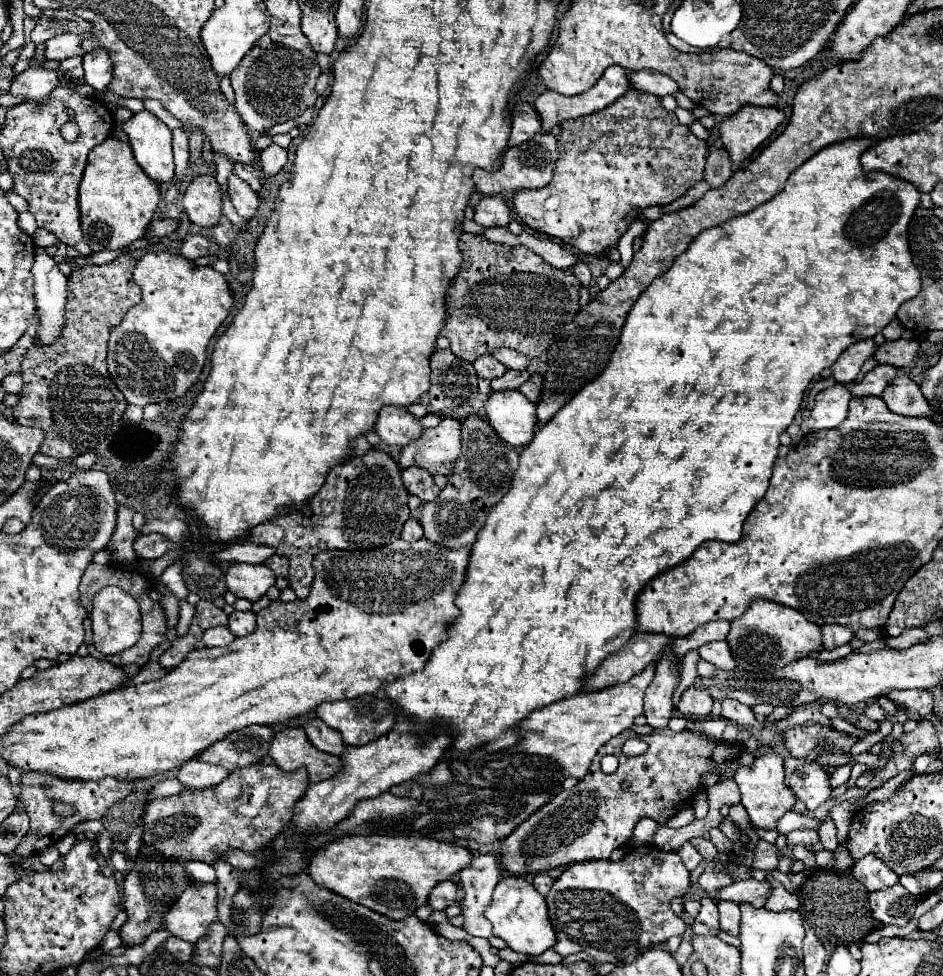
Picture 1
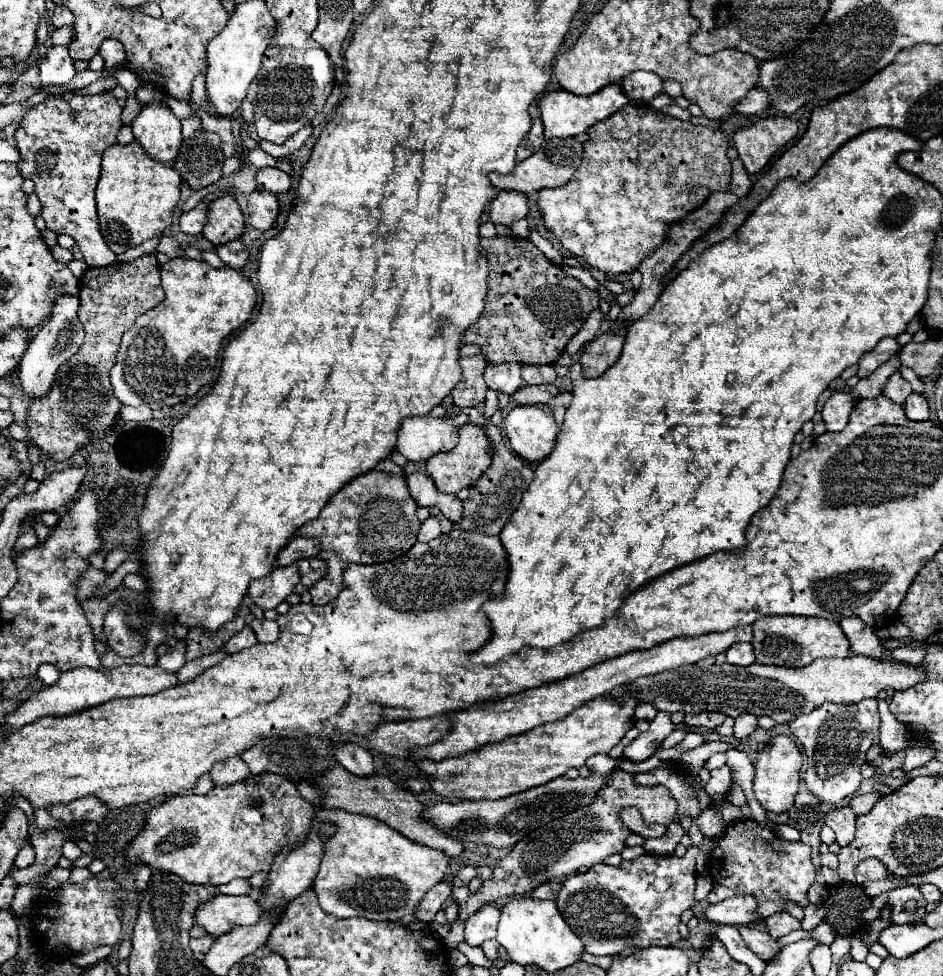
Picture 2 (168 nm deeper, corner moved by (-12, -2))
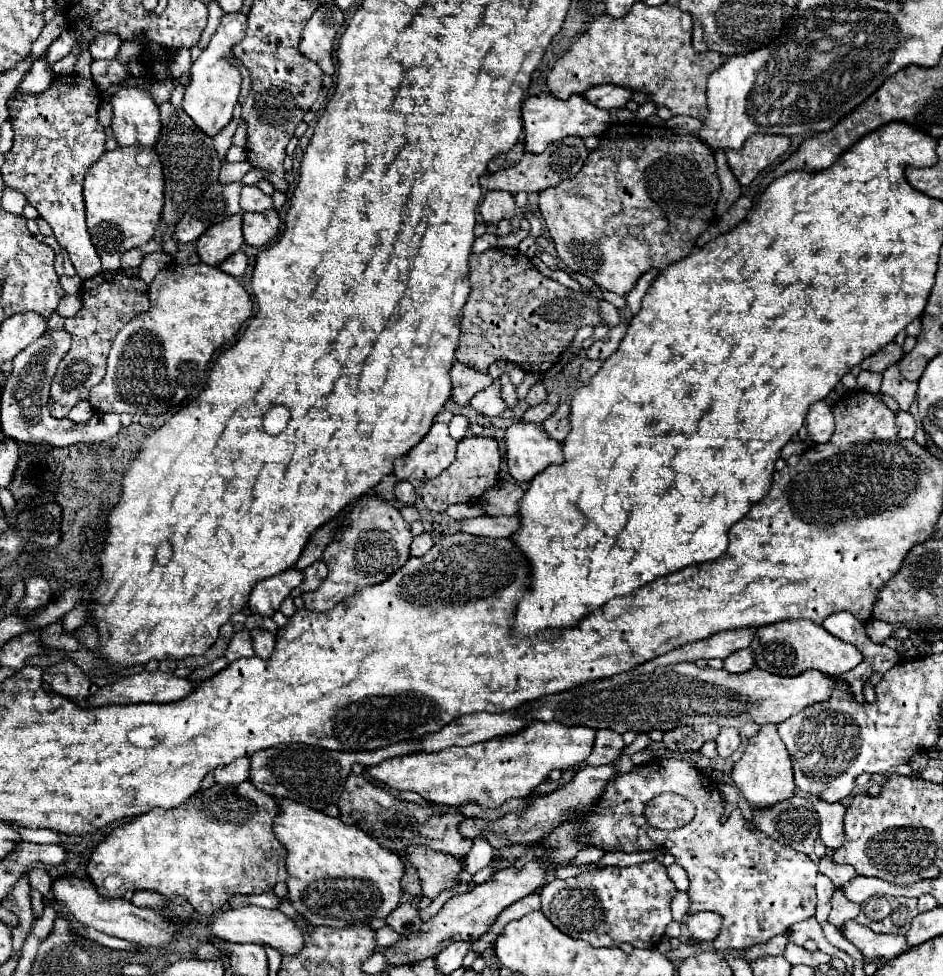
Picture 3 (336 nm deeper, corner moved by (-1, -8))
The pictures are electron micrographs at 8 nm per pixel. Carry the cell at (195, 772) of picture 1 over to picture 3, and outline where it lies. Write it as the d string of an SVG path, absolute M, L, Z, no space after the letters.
M237 759L229 765L221 765L215 769L215 781L221 785L239 785L249 779L251 761L249 759Z

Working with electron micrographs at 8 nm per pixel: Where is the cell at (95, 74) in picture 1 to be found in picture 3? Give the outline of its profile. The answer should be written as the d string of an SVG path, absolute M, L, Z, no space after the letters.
M97 33L93 43L89 45L89 51L93 59L113 59L121 47L121 37L117 33Z

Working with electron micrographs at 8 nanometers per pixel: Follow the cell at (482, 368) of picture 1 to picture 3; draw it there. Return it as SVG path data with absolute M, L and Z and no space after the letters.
M501 375L501 399L507 403L507 407L513 407L517 399L517 387L511 383L509 375Z

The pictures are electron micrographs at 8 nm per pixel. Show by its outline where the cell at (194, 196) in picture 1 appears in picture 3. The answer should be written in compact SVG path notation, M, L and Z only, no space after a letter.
M241 215L229 217L229 221L217 223L209 227L197 239L197 255L203 263L219 267L221 261L231 257L243 247L243 233L241 233Z

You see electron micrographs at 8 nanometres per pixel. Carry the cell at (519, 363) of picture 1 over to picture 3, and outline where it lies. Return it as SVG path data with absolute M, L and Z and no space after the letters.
M539 381L531 391L529 391L529 395L527 395L527 403L529 405L539 405L541 401L545 401L545 397L547 397L547 391L545 391L545 387L543 387L543 383Z

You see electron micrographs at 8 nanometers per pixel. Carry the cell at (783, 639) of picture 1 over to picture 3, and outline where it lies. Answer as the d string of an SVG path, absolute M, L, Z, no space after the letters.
M791 619L791 621L765 625L757 629L757 637L753 639L751 649L755 653L755 665L759 669L781 677L795 677L807 669L817 669L829 675L843 675L863 661L863 655L855 645L833 637L823 625L817 625L813 621Z

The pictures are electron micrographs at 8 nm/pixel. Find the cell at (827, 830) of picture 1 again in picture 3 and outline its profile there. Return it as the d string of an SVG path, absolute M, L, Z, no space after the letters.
M817 801L815 809L821 819L821 841L831 849L839 849L839 845L845 841L845 833L843 833L845 807L841 803Z

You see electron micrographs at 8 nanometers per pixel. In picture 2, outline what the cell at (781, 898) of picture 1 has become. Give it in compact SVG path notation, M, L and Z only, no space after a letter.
M774 913L768 919L764 919L764 929L770 933L772 939L778 939L782 935L788 935L794 929L800 929L800 921L792 917L790 913Z

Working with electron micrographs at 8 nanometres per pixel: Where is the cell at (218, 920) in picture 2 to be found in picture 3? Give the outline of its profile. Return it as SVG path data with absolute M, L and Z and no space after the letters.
M247 905L241 909L227 909L227 911L217 913L217 919L213 923L209 923L207 927L209 927L211 935L221 937L225 941L269 945L269 947L273 947L279 953L289 955L289 957L299 955L303 945L305 945L305 937L301 933L301 927L277 909L261 909L261 907L253 907L253 905Z

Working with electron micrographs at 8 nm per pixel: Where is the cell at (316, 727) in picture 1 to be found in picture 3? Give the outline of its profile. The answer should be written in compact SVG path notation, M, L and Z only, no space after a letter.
M351 775L349 777L349 781L345 783L341 801L339 801L339 811L341 811L341 821L357 825L369 837L377 839L381 847L391 849L393 853L397 853L403 859L405 875L401 879L401 887L403 887L403 893L409 895L411 899L423 895L417 869L405 859L405 849L411 843L429 847L433 851L441 851L441 853L453 855L455 859L463 859L469 853L471 845L473 845L471 839L465 839L459 833L459 825L465 819L465 815L457 807L417 805L417 803L401 801L401 799L393 797L391 793L387 793L385 789L381 789L381 787L373 785L371 781L367 781L363 775Z

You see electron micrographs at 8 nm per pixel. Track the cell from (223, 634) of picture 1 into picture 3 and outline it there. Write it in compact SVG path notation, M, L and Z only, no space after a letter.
M247 629L239 631L233 635L231 643L229 643L229 649L225 653L225 659L227 661L237 661L237 659L243 659L243 657L253 657L253 643L251 643L251 633Z

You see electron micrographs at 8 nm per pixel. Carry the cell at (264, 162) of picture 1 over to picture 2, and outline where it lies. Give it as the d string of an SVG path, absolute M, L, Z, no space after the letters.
M264 167L256 173L258 189L272 193L286 193L290 189L290 175L280 171L278 167Z

